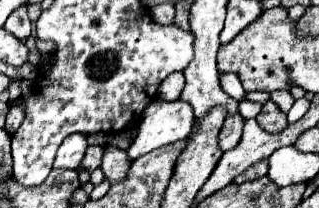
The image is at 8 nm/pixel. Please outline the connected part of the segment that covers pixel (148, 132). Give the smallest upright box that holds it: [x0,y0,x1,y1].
[127,100,193,160]

